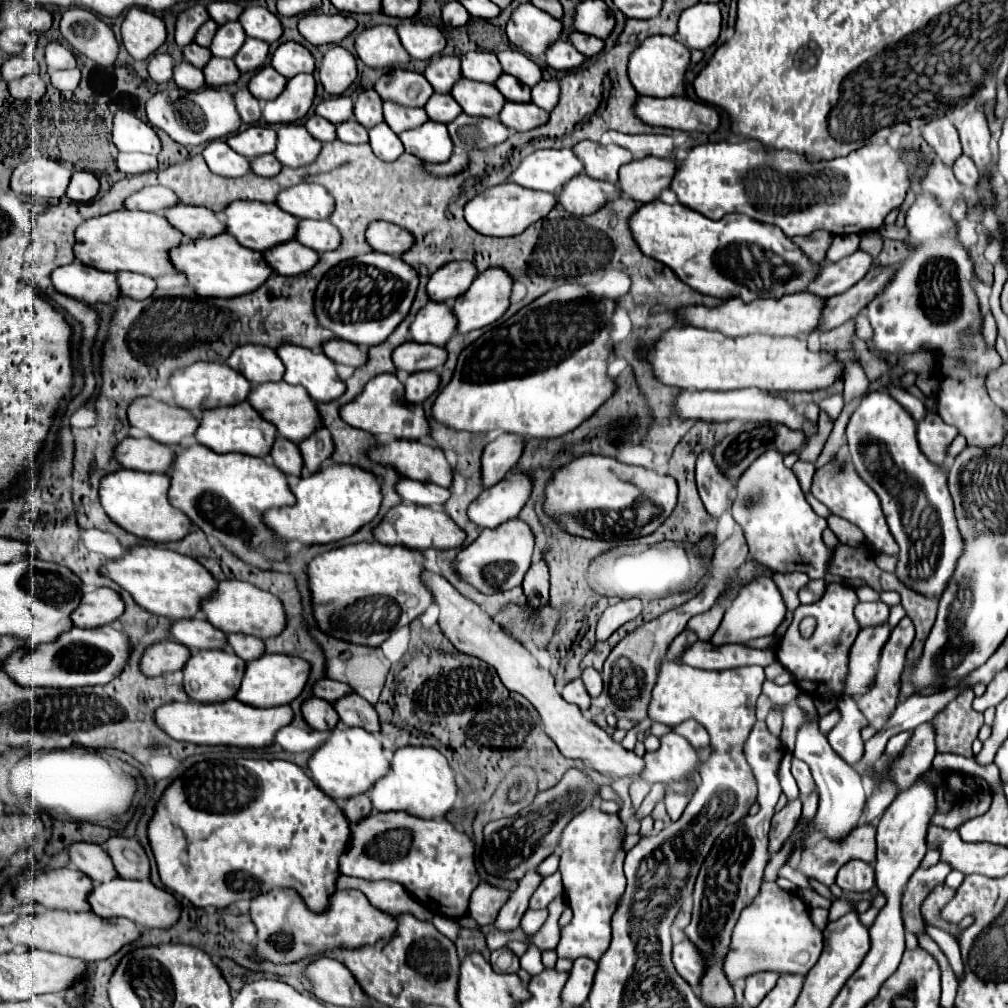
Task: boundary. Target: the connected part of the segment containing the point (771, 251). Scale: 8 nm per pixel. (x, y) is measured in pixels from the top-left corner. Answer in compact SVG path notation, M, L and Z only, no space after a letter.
M653 200L645 204L637 214L633 214L629 226L643 254L667 264L693 290L721 300L741 298L745 302L751 302L755 298L781 298L785 294L805 292L805 288L819 276L821 268L827 264L827 260L823 260L821 264L813 266L811 260L805 260L805 256L801 256L801 250L795 248L797 244L793 244L793 240L787 238L777 226L761 224L741 214L723 216L721 220L709 220L679 202L665 204L661 200Z

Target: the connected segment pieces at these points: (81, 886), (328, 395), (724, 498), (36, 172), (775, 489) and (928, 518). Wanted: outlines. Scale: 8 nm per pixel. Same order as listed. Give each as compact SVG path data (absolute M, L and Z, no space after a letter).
M77 868L51 870L23 886L17 886L15 898L21 902L37 902L45 908L67 912L89 912L89 892L95 888L93 880Z
M283 344L277 354L285 364L283 380L307 388L315 402L331 402L345 394L345 382L339 378L335 362L323 352Z
M709 450L701 452L701 456L697 458L697 488L705 510L711 516L719 518L729 508L731 482L719 472Z
M33 158L19 164L11 174L11 188L15 192L61 198L69 186L71 170L49 158Z
M767 450L737 480L737 500L731 506L733 518L745 530L751 556L779 574L803 572L811 580L829 574L829 560L835 548L829 548L821 532L825 518L817 516L805 500L793 470L783 466L783 454Z
M885 390L871 392L847 424L847 442L857 474L879 496L887 524L901 548L897 576L905 586L925 596L941 596L955 572L963 540L947 490L945 468L925 460L917 444L917 422Z

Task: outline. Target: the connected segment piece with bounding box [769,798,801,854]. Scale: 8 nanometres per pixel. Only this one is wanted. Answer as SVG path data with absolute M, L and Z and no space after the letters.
M799 798L795 802L789 802L781 812L777 812L773 816L771 830L769 830L769 854L775 854L781 848L781 844L789 838L799 816L801 816L801 800Z

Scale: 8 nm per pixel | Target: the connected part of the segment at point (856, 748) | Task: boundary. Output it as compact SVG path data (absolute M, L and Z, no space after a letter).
M845 696L839 700L837 710L841 714L839 724L829 732L827 740L831 748L851 766L855 766L865 752L865 742L861 738L861 730L867 726L867 718L859 712L853 710L853 698Z

